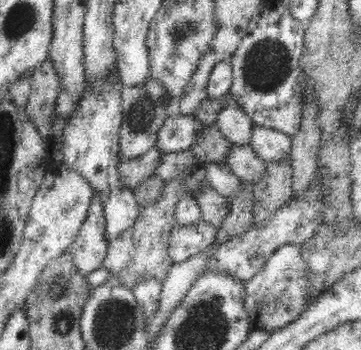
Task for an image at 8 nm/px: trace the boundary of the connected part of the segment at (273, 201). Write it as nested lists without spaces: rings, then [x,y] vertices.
[[[291,158],[282,162],[267,162],[253,192],[253,222],[263,225],[265,220],[294,193]]]

